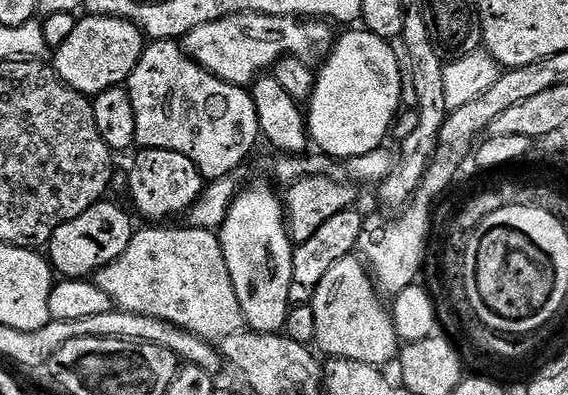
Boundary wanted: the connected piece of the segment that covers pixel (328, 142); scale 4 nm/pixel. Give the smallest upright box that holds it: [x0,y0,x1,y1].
[307,28,403,159]

